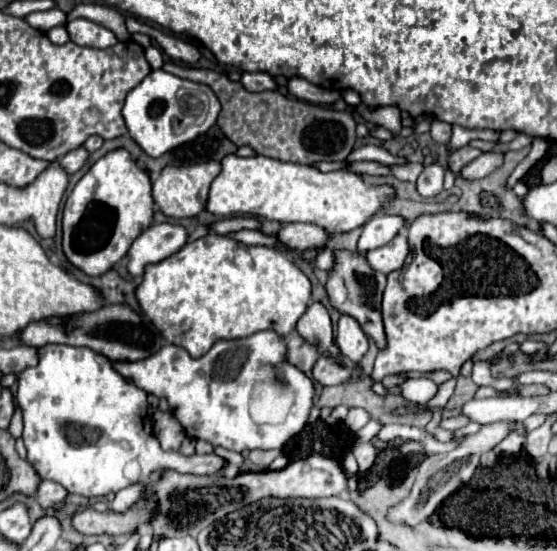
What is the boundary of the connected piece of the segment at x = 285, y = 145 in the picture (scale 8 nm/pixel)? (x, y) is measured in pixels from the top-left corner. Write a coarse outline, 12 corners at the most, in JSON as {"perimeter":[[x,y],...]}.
{"perimeter":[[166,61],[222,103],[238,147],[302,165],[344,161],[352,109],[250,93],[226,73]]}

